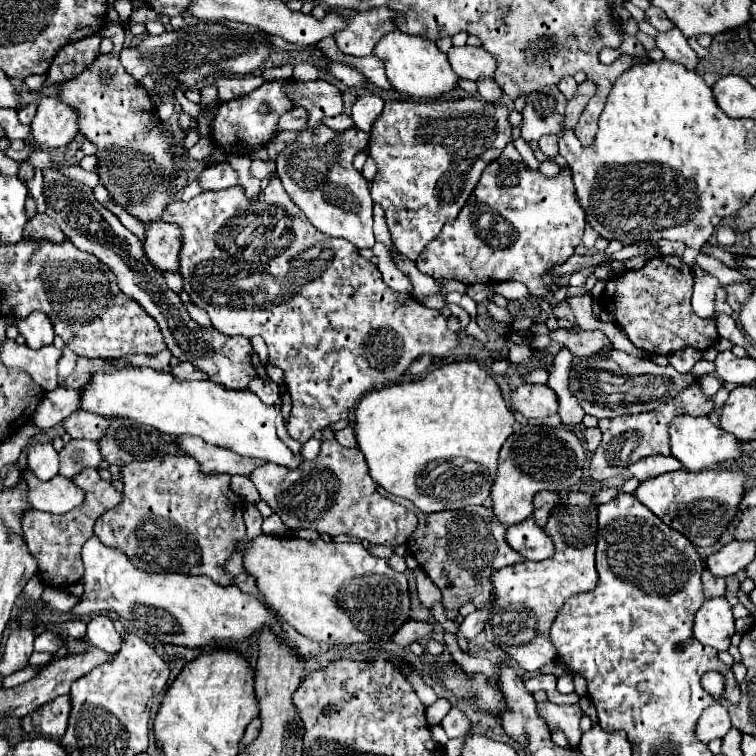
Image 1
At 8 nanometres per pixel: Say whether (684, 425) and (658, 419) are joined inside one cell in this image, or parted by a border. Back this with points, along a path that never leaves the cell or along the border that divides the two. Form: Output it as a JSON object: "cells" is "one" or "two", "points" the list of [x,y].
{"cells":"two","points":[[671,455],[668,433],[671,420],[679,417],[679,414],[690,414],[693,416],[708,415]]}

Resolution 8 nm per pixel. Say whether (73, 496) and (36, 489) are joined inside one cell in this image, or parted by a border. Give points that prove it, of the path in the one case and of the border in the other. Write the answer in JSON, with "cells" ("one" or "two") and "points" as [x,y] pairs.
{"cells":"one","points":[[55,500]]}

